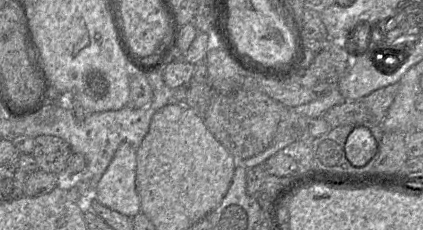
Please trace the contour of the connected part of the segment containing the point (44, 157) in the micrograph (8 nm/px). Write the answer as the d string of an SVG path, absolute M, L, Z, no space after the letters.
M40 135L34 140L32 155L37 162L38 169L63 176L68 159L73 153L70 145L62 138L53 135Z

